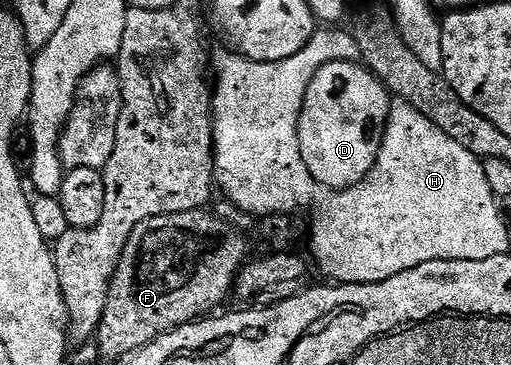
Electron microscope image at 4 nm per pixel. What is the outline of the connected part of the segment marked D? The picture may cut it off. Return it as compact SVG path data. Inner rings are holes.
M342 59L319 67L307 87L299 115L299 151L303 155L303 163L307 163L307 171L311 171L313 178L332 189L346 189L367 176L377 161L381 137L389 118L389 90L364 64L354 61Z

